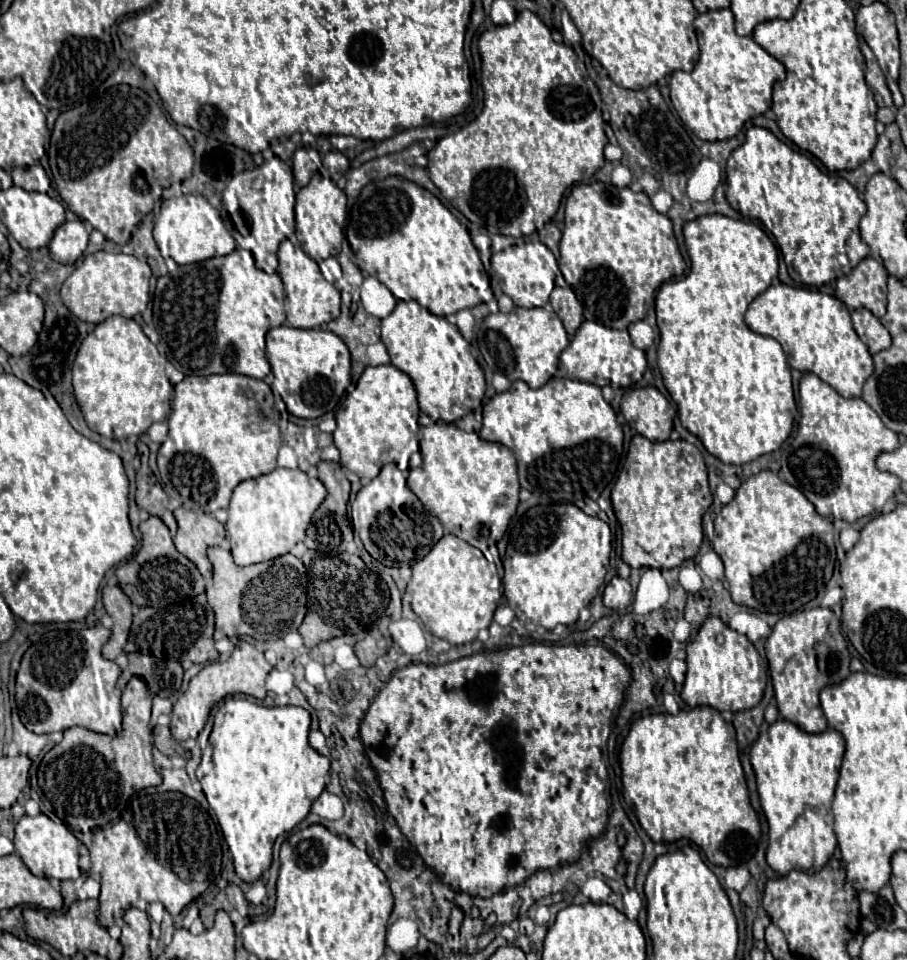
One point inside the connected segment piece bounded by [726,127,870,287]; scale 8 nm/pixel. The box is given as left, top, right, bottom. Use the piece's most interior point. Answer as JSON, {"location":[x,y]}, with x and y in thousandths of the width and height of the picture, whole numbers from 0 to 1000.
{"location":[897,227]}

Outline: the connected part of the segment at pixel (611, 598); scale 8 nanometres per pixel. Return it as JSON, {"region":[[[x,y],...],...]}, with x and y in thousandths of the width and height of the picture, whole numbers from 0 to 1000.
{"region":[[[677,601],[666,614],[666,630],[679,636],[688,636],[697,628],[697,611],[690,603]]]}

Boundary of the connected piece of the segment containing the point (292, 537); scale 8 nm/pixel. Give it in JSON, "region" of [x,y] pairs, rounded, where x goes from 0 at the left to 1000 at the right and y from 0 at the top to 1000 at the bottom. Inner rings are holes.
{"region":[[[304,486],[295,495],[267,501],[254,520],[249,555],[256,566],[256,580],[265,591],[304,582],[320,576],[337,559],[346,532],[359,520],[359,507],[353,499],[340,497],[331,489]]]}

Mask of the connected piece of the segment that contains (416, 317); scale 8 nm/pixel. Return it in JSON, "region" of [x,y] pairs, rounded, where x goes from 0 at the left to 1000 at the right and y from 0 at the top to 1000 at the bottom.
{"region":[[[439,314],[437,322],[421,332],[419,347],[432,380],[454,393],[461,422],[476,439],[501,441],[529,424],[536,407],[534,389],[518,368],[518,357],[492,330],[476,328],[459,314]]]}

